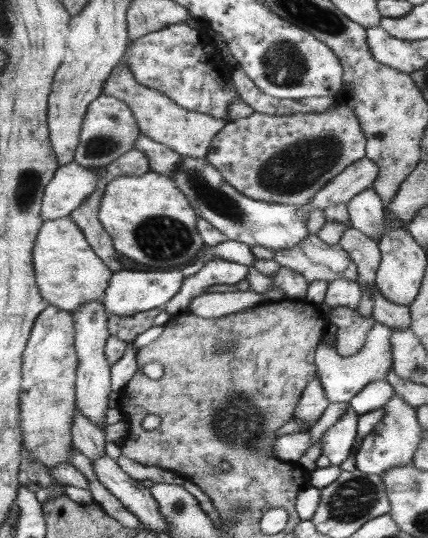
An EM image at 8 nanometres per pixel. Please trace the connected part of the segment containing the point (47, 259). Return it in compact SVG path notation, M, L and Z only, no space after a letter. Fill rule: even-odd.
M71 217L47 220L42 225L34 249L36 280L41 295L55 307L75 313L95 299L104 302L114 271L91 249L84 231Z

